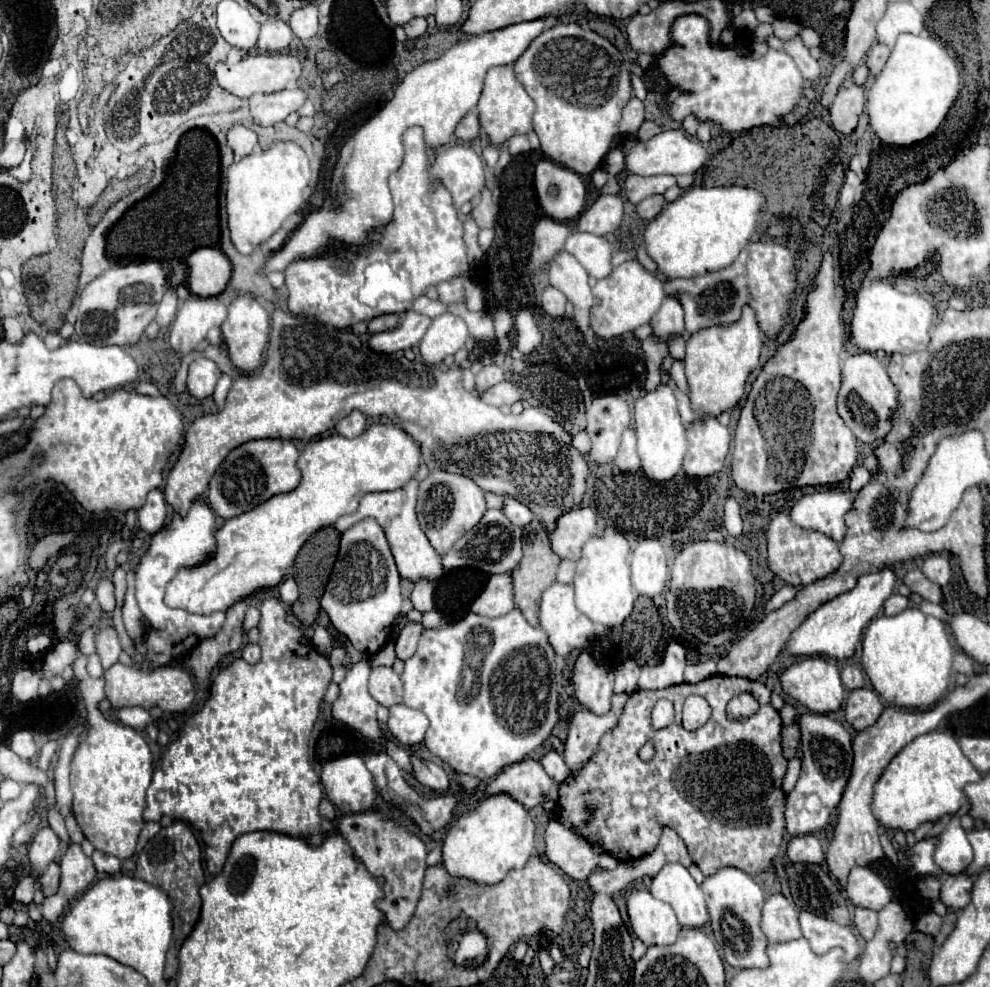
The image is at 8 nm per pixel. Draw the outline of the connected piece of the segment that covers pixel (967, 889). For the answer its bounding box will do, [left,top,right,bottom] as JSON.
[940,874,972,910]

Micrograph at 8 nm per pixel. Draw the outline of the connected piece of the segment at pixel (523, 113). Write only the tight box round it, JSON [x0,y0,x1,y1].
[478,66,534,146]

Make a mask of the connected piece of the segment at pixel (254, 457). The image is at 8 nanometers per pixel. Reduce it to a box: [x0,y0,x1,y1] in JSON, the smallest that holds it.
[208,440,302,520]

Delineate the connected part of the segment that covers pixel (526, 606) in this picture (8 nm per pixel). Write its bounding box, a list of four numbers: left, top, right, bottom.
[512,520,560,626]

